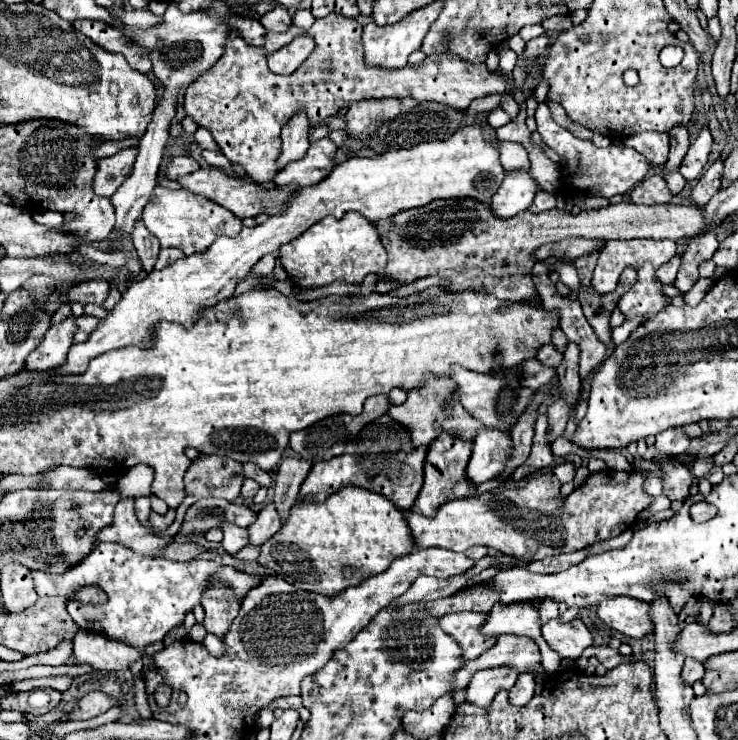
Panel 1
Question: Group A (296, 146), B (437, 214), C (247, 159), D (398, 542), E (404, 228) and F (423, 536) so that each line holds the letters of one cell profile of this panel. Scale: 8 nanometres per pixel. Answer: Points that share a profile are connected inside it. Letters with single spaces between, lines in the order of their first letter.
A
B E
C
D
F

